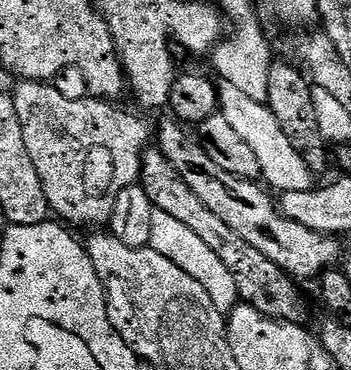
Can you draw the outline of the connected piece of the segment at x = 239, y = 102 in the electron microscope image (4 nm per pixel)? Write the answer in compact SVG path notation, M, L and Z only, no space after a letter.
M220 80L218 84L220 93L219 115L230 122L230 127L250 146L252 153L257 158L257 167L263 183L269 189L277 188L277 193L283 194L290 191L310 191L314 188L314 174L306 162L302 162L302 154L294 150L290 138L286 138L282 126L278 126L278 118L268 109L267 103L256 102L238 90L233 83Z

